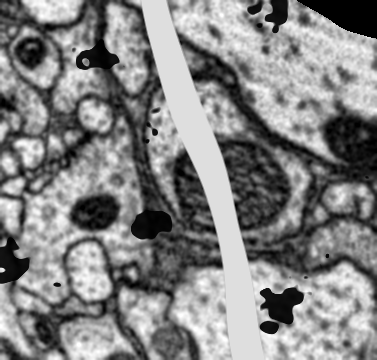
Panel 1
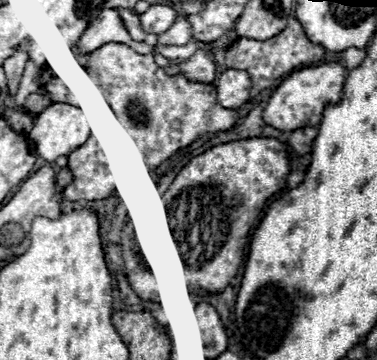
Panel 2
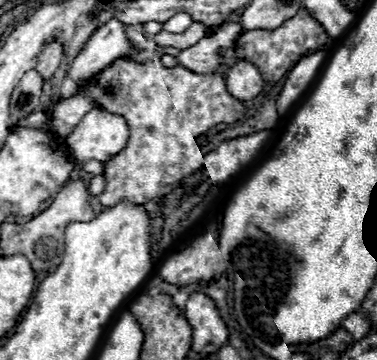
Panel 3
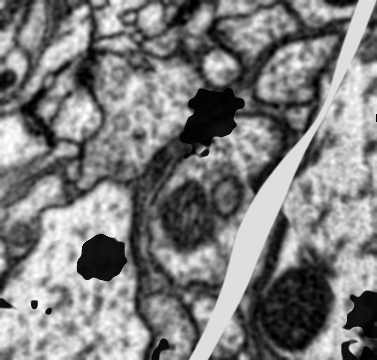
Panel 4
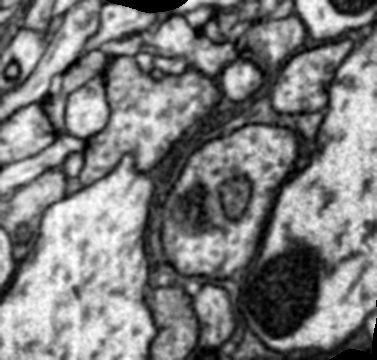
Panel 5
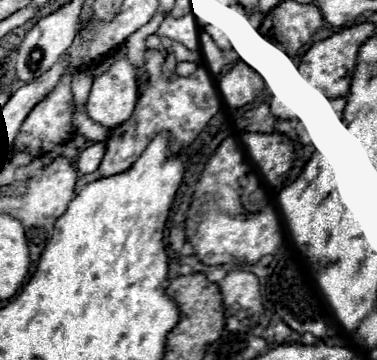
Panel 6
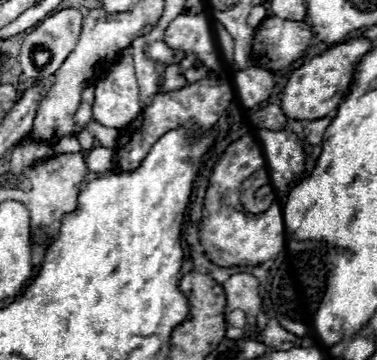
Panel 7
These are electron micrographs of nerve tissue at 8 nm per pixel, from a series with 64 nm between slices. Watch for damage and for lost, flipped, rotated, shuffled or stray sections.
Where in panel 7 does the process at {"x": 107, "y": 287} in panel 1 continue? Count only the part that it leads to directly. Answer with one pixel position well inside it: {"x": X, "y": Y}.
{"x": 118, "y": 104}

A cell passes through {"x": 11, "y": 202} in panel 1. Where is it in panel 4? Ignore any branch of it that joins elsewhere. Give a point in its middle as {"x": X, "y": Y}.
{"x": 75, "y": 33}

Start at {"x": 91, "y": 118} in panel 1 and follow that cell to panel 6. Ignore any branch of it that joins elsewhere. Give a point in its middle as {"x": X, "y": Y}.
{"x": 241, "y": 86}

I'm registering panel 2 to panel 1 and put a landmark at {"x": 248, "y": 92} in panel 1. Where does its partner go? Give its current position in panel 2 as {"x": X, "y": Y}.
{"x": 283, "y": 204}

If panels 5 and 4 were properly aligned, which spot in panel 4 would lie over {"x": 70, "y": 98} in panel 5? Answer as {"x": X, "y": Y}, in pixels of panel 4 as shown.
{"x": 63, "y": 101}

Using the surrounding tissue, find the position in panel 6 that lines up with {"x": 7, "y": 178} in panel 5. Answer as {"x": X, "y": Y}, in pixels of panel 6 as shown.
{"x": 20, "y": 176}

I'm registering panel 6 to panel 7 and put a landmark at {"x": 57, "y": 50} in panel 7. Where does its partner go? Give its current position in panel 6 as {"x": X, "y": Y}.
{"x": 54, "y": 46}

